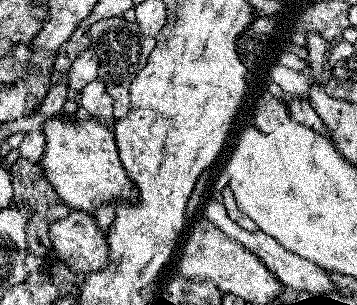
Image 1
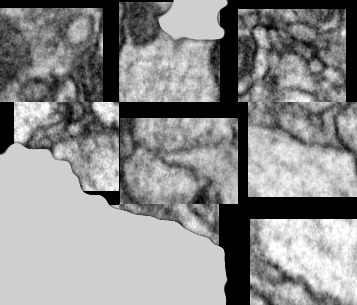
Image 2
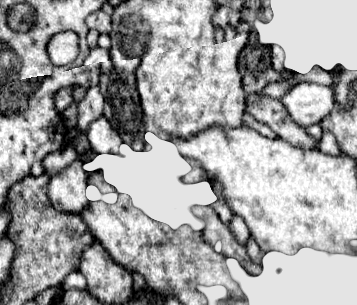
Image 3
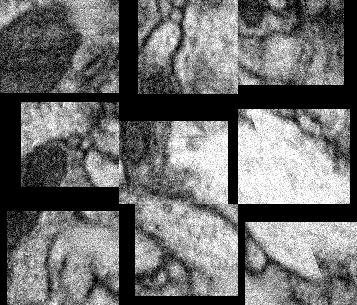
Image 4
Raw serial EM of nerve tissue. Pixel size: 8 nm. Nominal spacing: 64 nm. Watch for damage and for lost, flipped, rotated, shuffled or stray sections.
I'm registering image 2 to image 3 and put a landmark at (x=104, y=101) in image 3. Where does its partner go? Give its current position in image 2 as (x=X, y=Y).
(x=81, y=95)

